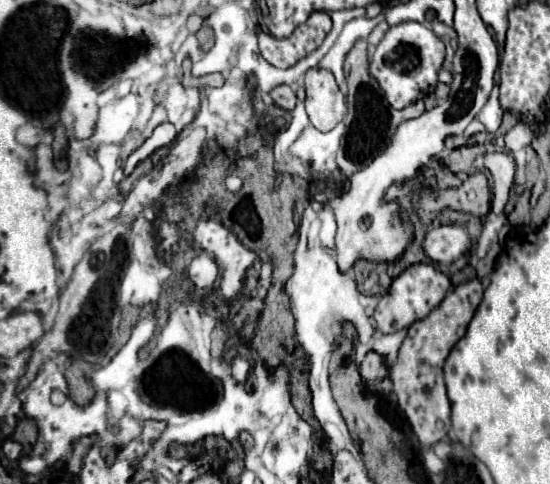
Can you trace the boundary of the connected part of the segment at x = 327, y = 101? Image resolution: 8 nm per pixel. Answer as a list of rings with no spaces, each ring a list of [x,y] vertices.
[[[326,69],[306,71],[306,113],[318,131],[330,131],[346,117],[346,97]]]

